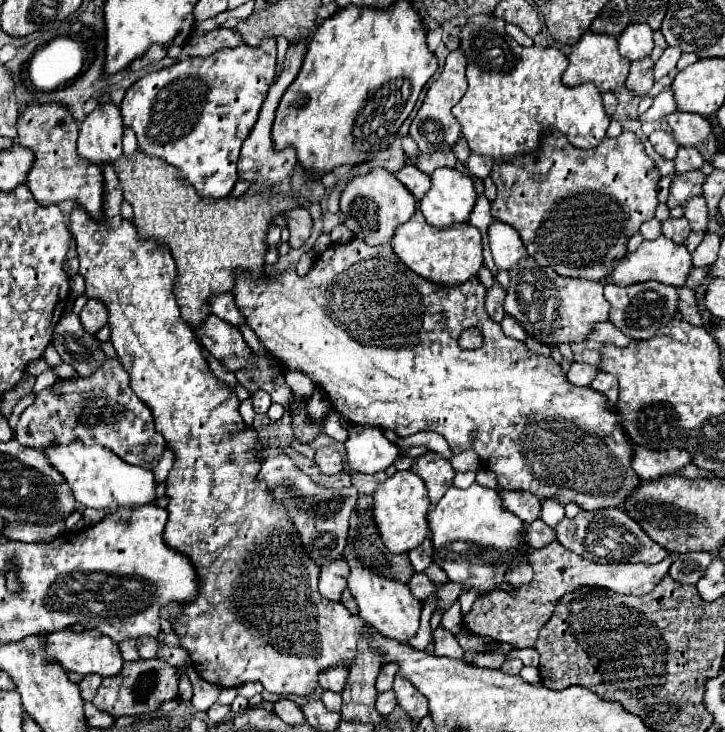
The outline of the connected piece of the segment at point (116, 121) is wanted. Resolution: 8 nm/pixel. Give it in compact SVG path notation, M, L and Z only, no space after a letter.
M113 103L99 105L81 123L77 153L81 159L95 165L115 163L123 155L121 139L123 123L119 107Z

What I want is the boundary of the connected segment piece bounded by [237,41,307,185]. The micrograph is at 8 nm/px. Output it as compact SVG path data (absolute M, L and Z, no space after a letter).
M301 41L297 45L291 45L287 49L287 57L285 57L285 69L281 73L281 77L277 81L273 81L265 101L263 101L263 107L261 107L261 115L251 131L251 135L245 139L243 143L243 149L241 149L241 157L239 157L239 163L237 163L237 173L239 173L239 179L241 181L249 181L249 183L263 183L263 185L273 185L271 181L275 181L275 185L279 181L283 181L295 167L295 151L293 149L283 149L279 153L275 153L273 145L271 145L271 125L273 125L273 117L275 117L275 109L277 109L277 103L281 99L281 95L285 93L285 89L291 85L293 77L299 73L301 69L301 63L303 63L303 57L305 57L305 51L307 51L307 41Z

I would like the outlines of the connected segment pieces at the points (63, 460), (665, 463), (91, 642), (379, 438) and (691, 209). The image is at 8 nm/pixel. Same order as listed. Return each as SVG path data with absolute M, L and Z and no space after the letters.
M71 443L69 447L49 449L45 451L45 455L55 465L55 469L59 469L63 477L67 477L67 483L71 485L75 499L85 507L93 507L97 511L109 509L109 515L113 515L119 509L135 509L141 505L149 505L157 499L155 477L151 471L139 465L123 463L123 459L115 457L115 453L101 445L85 447L79 443Z
M635 447L633 457L633 469L635 473L645 481L657 481L661 477L677 475L679 469L691 463L691 455L681 449L669 449L669 451L651 451L643 447Z
M61 629L61 631L49 633L47 649L51 649L51 657L55 657L63 665L63 669L75 671L81 675L97 673L101 677L111 677L111 675L119 673L119 669L123 665L123 657L121 657L117 643L111 637L101 635L99 631L93 631L93 629L85 629L81 633L73 633L71 629Z
M351 425L349 427L349 439L345 443L347 447L347 463L355 473L377 473L377 471L385 471L387 467L391 467L395 463L395 459L399 457L399 447L395 443L391 443L385 435L383 429L379 427L371 427L371 425Z
M703 197L689 199L685 203L685 217L687 217L693 231L705 231L709 225L709 213L707 213L705 199Z

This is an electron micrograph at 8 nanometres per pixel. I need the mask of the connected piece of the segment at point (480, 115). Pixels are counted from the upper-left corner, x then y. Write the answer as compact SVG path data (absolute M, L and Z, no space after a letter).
M475 15L461 31L461 51L467 57L467 81L469 89L463 99L453 107L455 119L463 127L463 137L467 139L473 153L487 157L491 161L503 159L509 163L517 155L537 153L541 145L541 135L549 129L561 131L573 147L589 149L597 147L607 137L607 127L611 123L603 109L601 93L589 83L579 87L565 87L561 75L569 61L557 47L521 47L511 37L505 37L505 21L493 15Z

